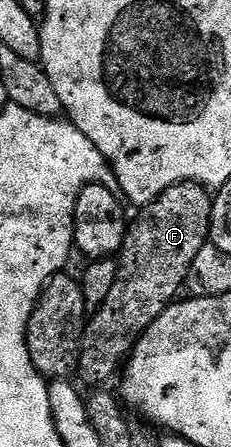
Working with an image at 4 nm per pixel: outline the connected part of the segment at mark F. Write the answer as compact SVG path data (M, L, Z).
M179 182L142 207L136 218L134 215L117 255L119 271L113 289L105 304L98 306L87 319L78 369L85 381L107 384L115 373L118 375L135 343L157 316L180 297L179 289L184 289L197 252L208 245L212 212L213 194L208 187L200 182Z

